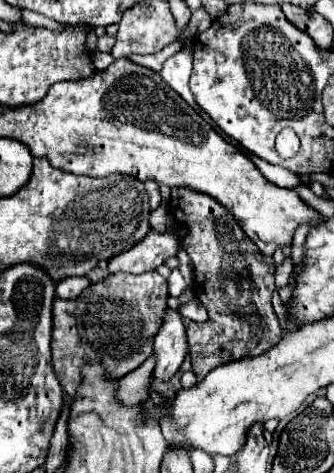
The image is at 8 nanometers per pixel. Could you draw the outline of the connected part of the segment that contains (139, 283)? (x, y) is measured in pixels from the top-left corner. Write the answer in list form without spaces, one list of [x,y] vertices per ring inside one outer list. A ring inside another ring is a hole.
[[[116,272],[110,274],[106,280],[90,284],[78,298],[74,300],[54,300],[54,332],[52,332],[52,356],[54,356],[54,370],[64,392],[74,398],[76,388],[82,382],[82,368],[86,364],[102,364],[106,378],[122,378],[124,374],[136,370],[148,356],[152,356],[152,342],[162,326],[162,318],[166,314],[168,300],[168,282],[158,272],[148,274],[126,274]]]

